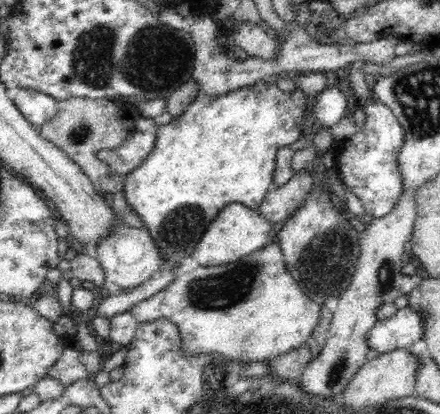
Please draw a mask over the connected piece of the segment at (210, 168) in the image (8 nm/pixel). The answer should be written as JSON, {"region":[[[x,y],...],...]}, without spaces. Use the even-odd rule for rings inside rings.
{"region":[[[260,81],[242,88],[232,88],[222,94],[200,93],[182,115],[158,127],[154,150],[140,167],[123,179],[125,185],[122,193],[134,214],[138,214],[144,222],[154,245],[165,257],[164,267],[181,265],[184,257],[191,256],[200,236],[227,204],[237,201],[257,208],[262,203],[272,189],[278,150],[282,146],[290,146],[302,135],[306,98],[301,89],[286,95],[276,85],[266,85],[266,82]]]}

